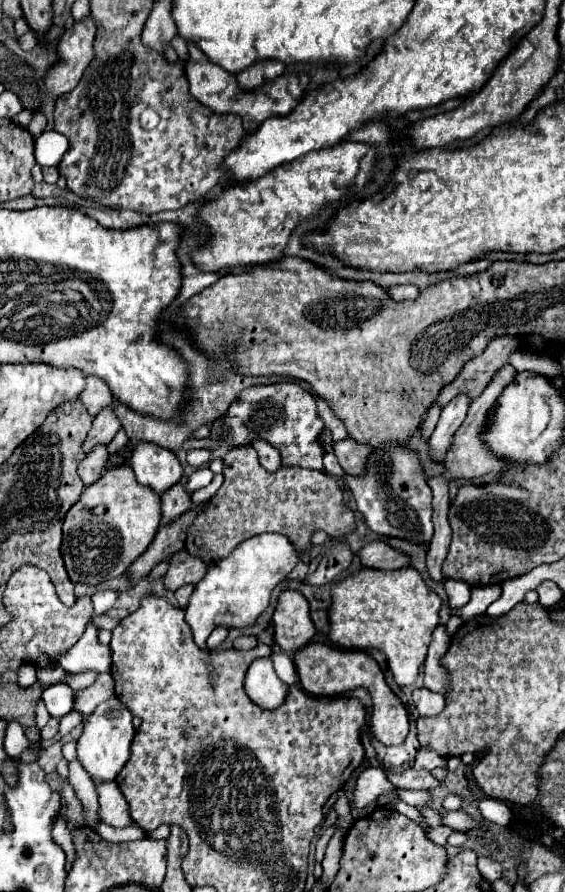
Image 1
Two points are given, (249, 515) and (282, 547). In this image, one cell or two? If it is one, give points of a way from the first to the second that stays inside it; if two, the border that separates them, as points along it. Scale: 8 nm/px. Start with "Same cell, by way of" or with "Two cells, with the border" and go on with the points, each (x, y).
Two cells, with the border (208, 566), (228, 557), (229, 553), (232, 553), (237, 548), (237, 545), (240, 545), (243, 541), (266, 532), (286, 535), (296, 548), (309, 550)

